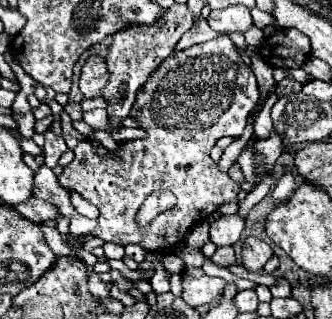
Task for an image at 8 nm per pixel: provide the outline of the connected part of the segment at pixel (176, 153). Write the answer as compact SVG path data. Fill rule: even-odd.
M218 34L214 40L194 44L186 50L168 56L146 80L144 88L138 92L134 108L130 110L130 116L136 118L140 126L148 132L146 138L122 142L118 152L114 152L116 154L114 160L100 158L94 152L94 146L98 144L96 140L84 140L74 148L74 160L64 168L58 180L62 186L76 190L82 198L100 208L100 218L98 218L100 226L94 230L94 236L102 238L104 242L114 242L120 246L138 244L148 252L170 254L176 248L180 248L186 232L194 224L202 222L212 212L220 210L224 202L236 200L240 184L232 182L226 172L218 170L218 166L210 158L210 150L216 144L216 140L222 136L230 138L242 136L246 128L246 118L256 106L258 98L260 92L254 72L244 64L232 38L228 34ZM156 190L170 190L172 194L176 194L178 202L174 208L158 214L146 228L140 228L134 216L142 206L142 202Z

